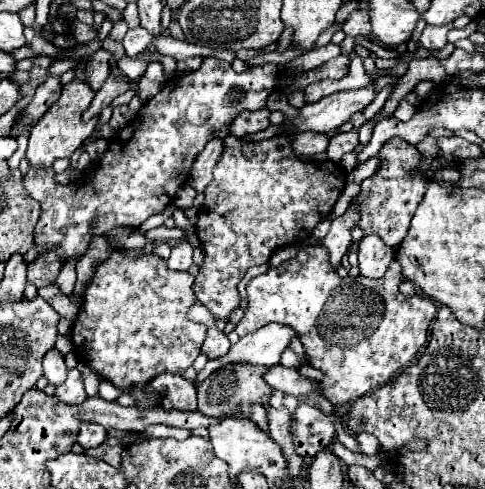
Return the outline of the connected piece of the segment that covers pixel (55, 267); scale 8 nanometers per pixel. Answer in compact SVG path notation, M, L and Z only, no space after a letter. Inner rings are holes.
M55 252L43 254L43 256L39 256L39 260L35 260L27 266L27 282L35 284L37 288L43 288L43 286L55 282L59 270L61 270L61 260L55 256Z

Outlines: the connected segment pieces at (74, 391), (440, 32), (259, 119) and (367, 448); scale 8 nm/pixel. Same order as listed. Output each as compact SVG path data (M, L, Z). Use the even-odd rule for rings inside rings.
M77 368L69 370L67 380L55 388L55 398L63 400L65 404L83 404L87 394L83 390L83 378Z
M451 24L445 26L425 26L425 30L419 36L419 46L425 50L441 50L447 44L447 32L451 30Z
M259 110L259 112L241 112L235 122L231 124L231 134L235 138L245 138L249 134L261 132L269 126L269 110Z
M361 432L361 434L357 436L357 442L359 442L359 446L361 446L361 450L363 450L365 454L379 454L379 442L377 442L375 436L371 436L371 434L367 434L367 432Z

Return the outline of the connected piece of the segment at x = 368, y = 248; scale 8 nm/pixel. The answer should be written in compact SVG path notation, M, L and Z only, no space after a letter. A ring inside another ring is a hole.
M363 236L359 242L359 268L367 278L381 278L387 266L395 260L395 250L379 236Z

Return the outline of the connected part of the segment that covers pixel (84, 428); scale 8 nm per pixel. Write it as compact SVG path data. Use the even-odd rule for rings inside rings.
M83 422L79 426L77 444L81 444L83 448L97 448L105 438L107 438L107 430L103 426L99 426L99 424Z

